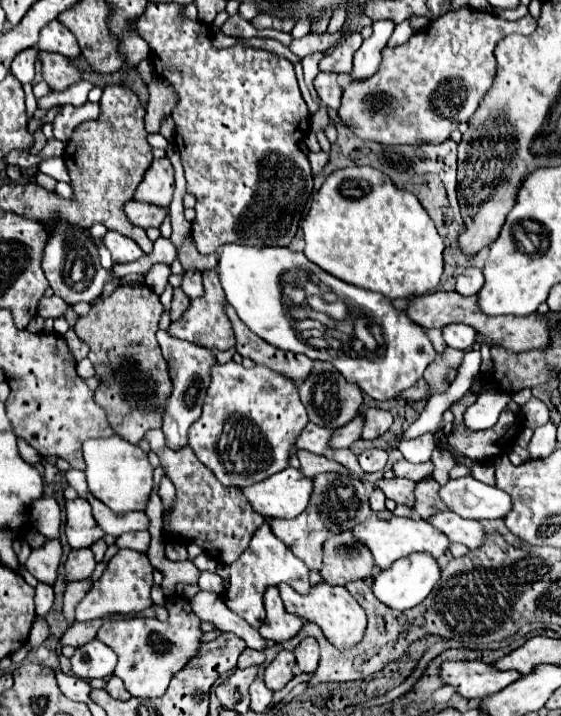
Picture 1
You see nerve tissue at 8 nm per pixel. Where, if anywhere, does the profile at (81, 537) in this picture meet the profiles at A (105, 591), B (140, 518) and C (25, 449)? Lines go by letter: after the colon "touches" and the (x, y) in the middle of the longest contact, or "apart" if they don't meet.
A: apart
B: touches (94, 517)
C: apart

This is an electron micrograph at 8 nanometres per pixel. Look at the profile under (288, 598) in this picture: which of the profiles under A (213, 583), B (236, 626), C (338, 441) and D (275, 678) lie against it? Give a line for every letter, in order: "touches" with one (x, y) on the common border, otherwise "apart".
A: apart
B: apart
C: apart
D: apart

